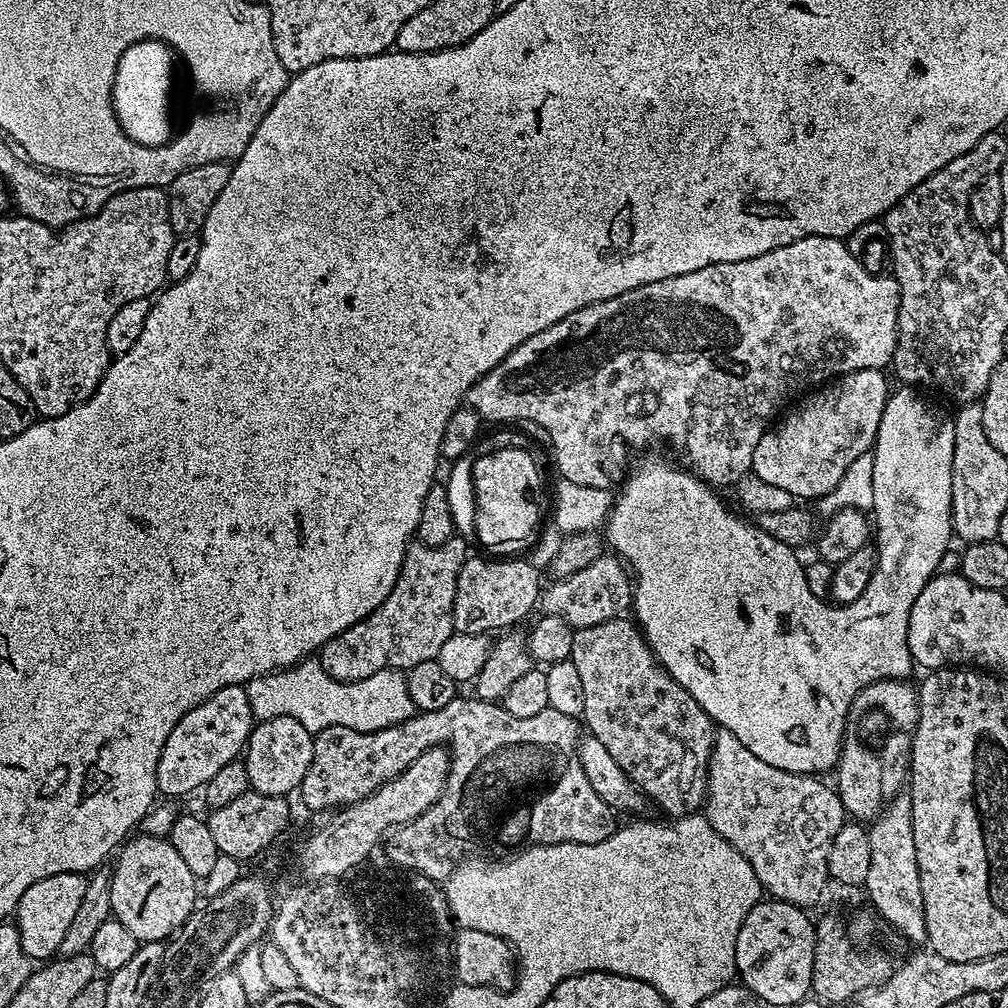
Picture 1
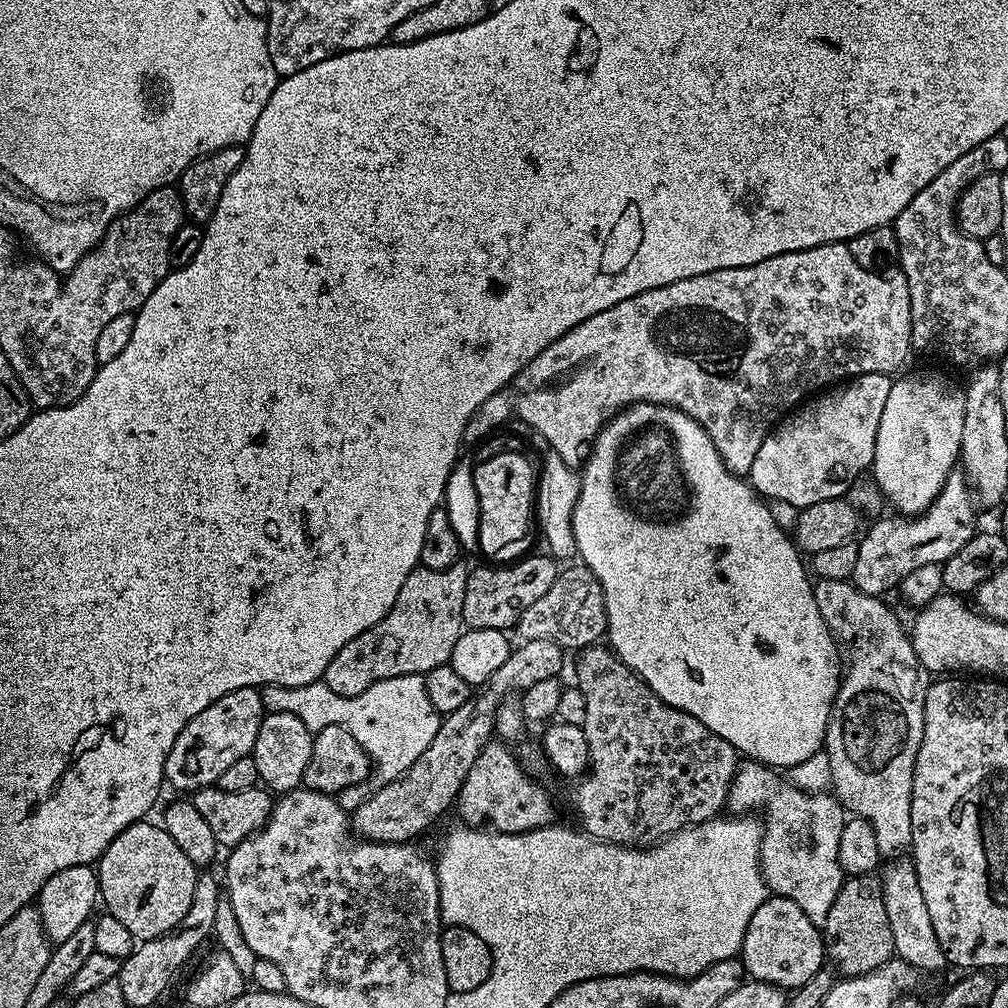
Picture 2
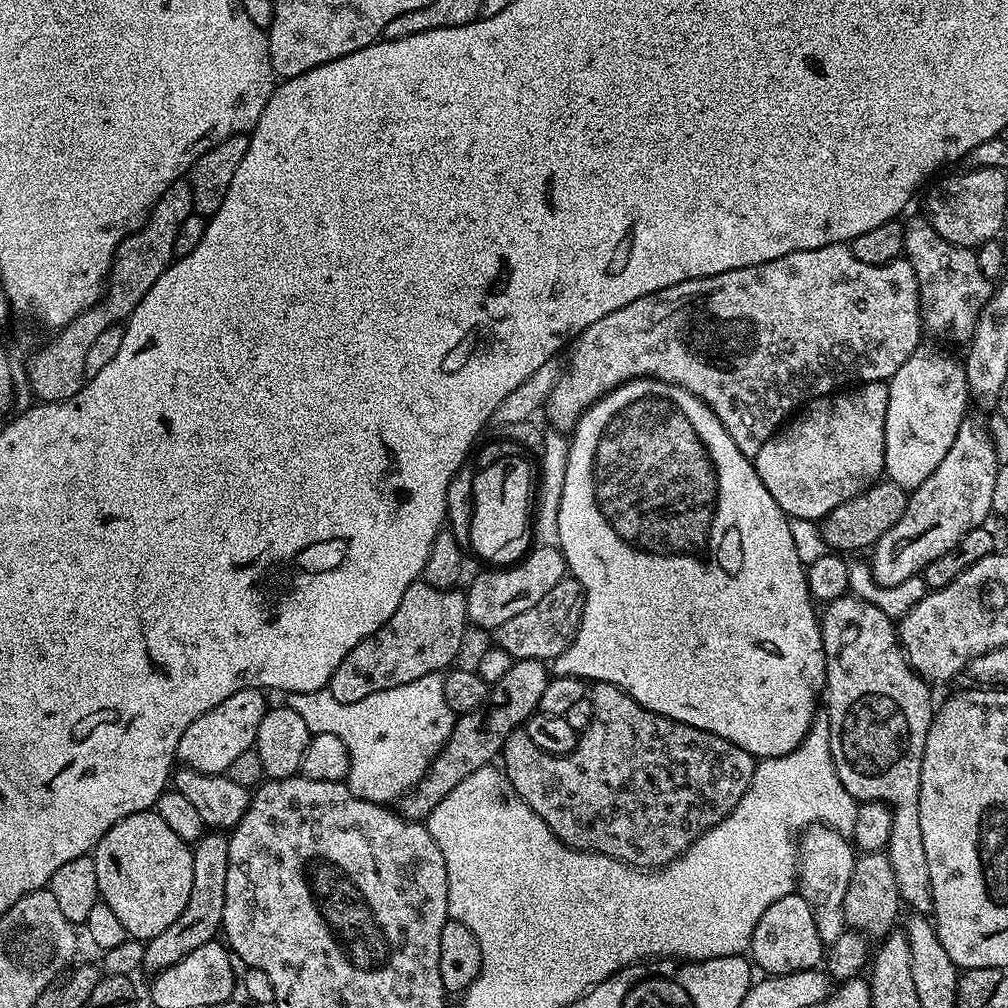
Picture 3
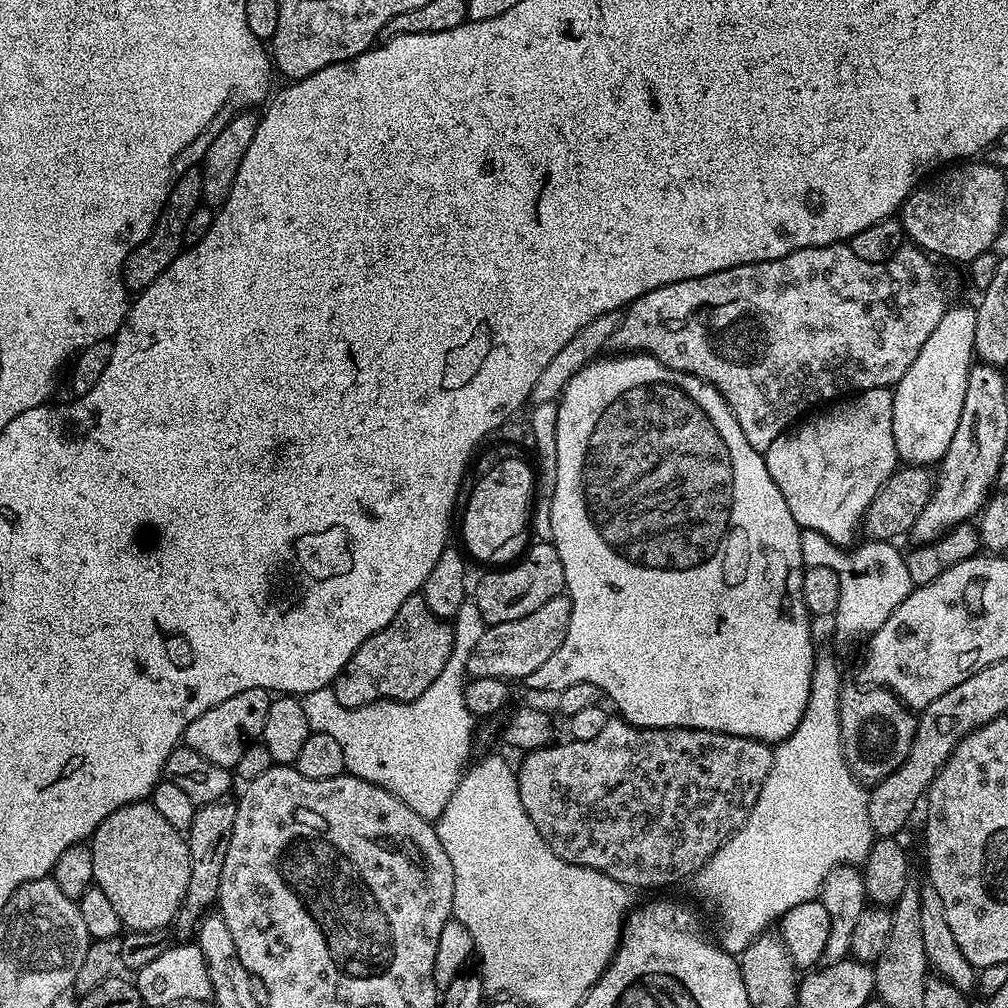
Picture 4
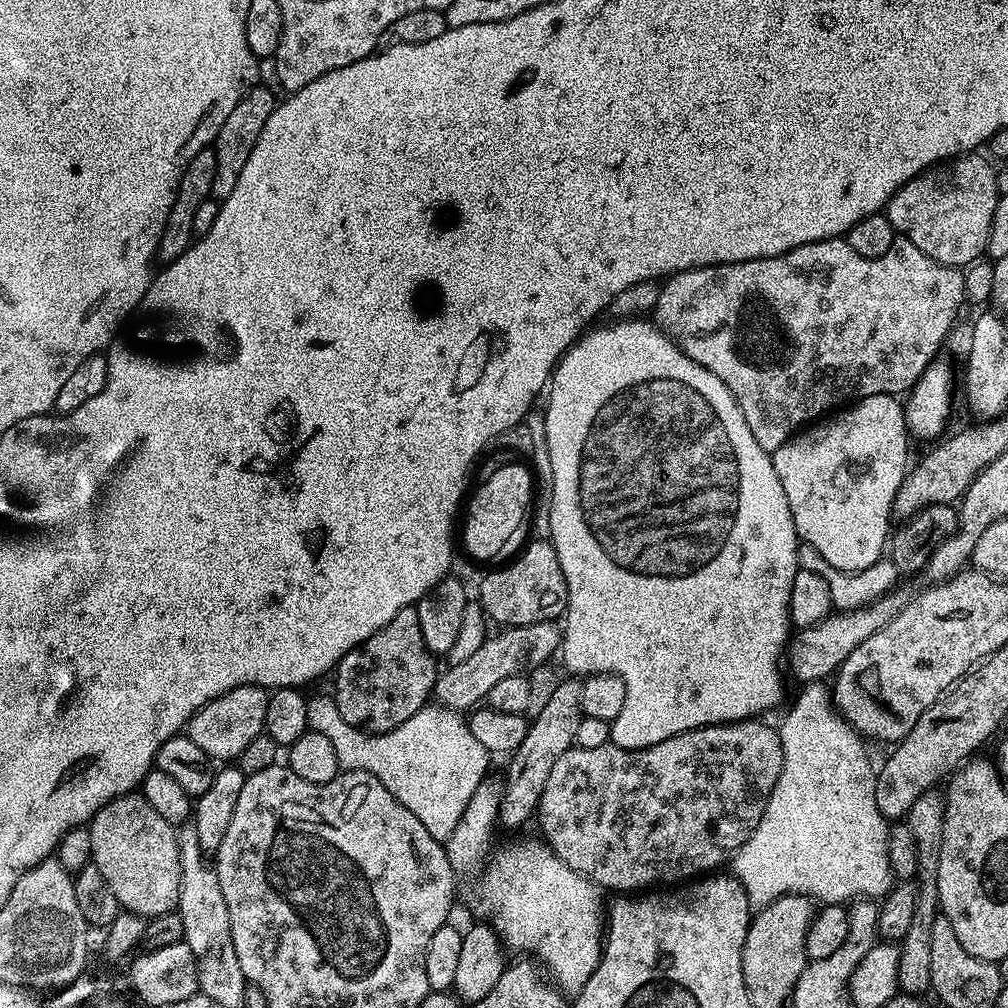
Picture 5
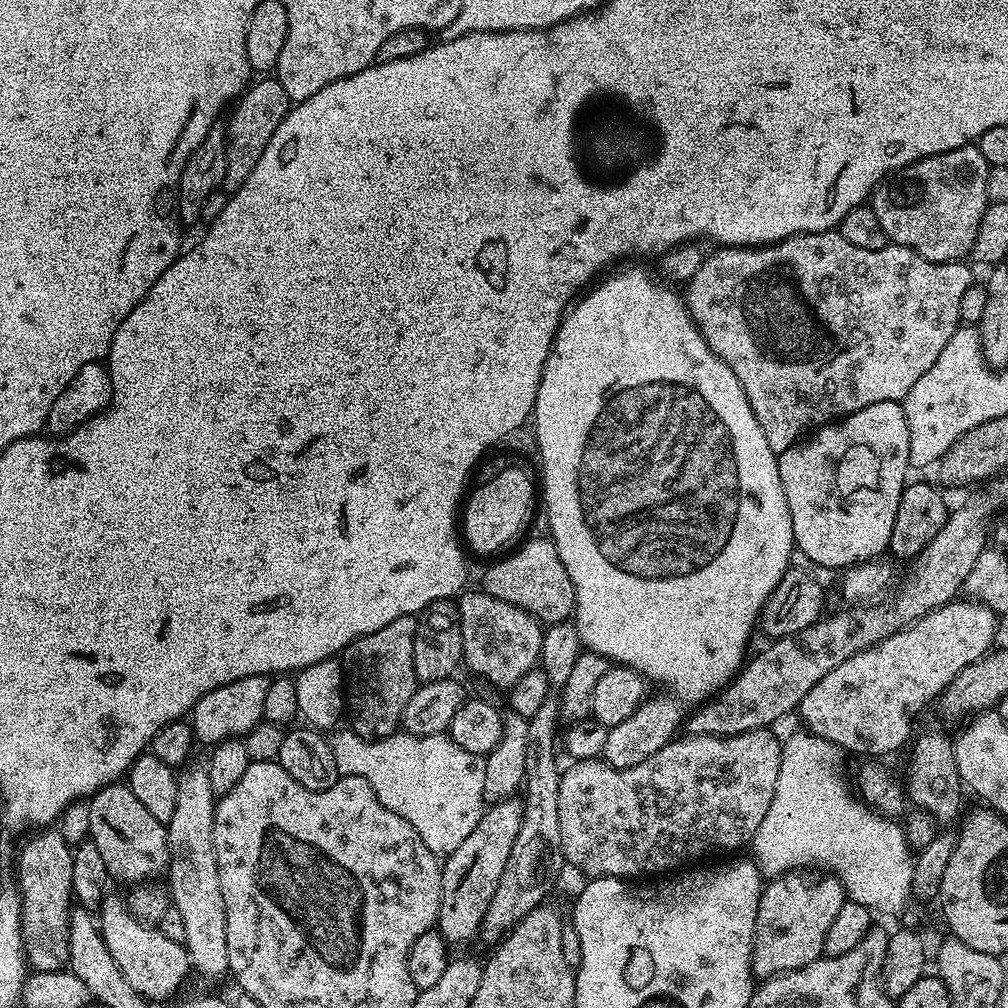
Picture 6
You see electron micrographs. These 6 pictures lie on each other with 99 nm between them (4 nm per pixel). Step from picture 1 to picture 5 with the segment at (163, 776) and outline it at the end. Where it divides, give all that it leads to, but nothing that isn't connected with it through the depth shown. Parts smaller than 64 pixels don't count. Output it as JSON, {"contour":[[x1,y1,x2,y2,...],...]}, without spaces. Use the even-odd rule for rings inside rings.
{"contour":[[253,684,238,686,199,708,188,719,186,735,213,761,235,761,242,754,242,750,246,750,246,746,250,746,250,742,254,742,254,738,258,738,264,732,269,695,269,689]]}

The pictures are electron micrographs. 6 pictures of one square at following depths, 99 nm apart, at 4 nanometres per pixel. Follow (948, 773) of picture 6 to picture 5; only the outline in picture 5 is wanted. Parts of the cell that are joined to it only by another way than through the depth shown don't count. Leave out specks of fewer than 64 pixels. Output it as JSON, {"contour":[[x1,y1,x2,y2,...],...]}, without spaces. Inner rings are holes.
{"contour":[[939,791,924,792,914,806,910,806,906,823,910,834,918,842,918,864,914,877,917,890,917,904,910,928,899,941,898,958,899,991,904,994,924,994,931,989,930,978,930,926,938,914,938,854,942,850,942,822,944,821,944,798]]}

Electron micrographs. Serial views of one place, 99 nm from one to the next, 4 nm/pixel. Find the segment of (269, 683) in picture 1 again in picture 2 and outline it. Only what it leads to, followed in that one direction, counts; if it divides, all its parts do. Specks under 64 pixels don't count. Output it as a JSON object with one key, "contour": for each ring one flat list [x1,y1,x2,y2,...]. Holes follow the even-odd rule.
{"contour":[[402,674,398,678,386,678,382,682,374,682,374,686,370,686,370,690,357,696,339,696,334,694,334,690,330,690,330,686,317,682,297,688,270,684,261,691,260,697,268,712,294,714,298,718,302,718,304,725,313,734,321,732,331,724,339,724,347,732,354,734,358,746,362,746,362,750,366,750,368,755,371,764,370,784,373,789,394,782,405,770,414,766,414,762,418,762,418,754,422,754,422,750,426,750,426,746,430,746,430,742,434,742,434,734,438,734,442,719,442,713,434,710,434,706,430,706,430,698,426,694,426,682,421,674]]}

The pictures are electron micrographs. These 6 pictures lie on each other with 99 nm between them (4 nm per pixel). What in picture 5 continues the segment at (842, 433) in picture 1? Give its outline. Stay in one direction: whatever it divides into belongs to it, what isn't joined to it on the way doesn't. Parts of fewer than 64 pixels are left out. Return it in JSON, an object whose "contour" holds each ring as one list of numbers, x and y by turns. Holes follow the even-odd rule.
{"contour":[[874,394,873,396,866,397,864,400,855,401,847,410,837,411,835,414,805,427,797,432,795,436,791,436,782,446,778,446,776,452,771,453,774,474,780,476,782,490,786,490,786,502,790,506,790,514,794,518,797,537,803,543,814,546,814,550,818,550,818,554,822,554,822,558,826,558,826,562,830,562,830,566,834,566,843,572,858,573,865,572,867,568,872,568,874,562,878,562,885,555,886,545,890,540,890,529,894,524,892,503,902,486,905,476,910,471,910,459,908,460,910,433,908,431,908,424,904,420,904,404,898,401,899,399,896,396,887,396,886,394]]}

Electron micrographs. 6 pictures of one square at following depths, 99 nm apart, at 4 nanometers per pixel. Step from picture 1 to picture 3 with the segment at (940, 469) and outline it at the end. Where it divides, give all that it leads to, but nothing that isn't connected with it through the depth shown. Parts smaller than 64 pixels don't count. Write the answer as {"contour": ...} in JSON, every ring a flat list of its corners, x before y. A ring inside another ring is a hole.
{"contour":[[917,350,887,381,888,405,886,406,886,434,884,435,884,470,891,483,900,485,905,490,917,488,934,470,938,470,938,462,946,458,946,450,954,443,954,434,958,434,958,426,970,412,968,383,964,373,964,365,959,359,947,356,944,352,924,352],[645,378,642,380,628,380,622,386,615,388,614,391,607,392,602,399,589,406,580,415,579,422,576,423,575,428,570,433,566,478,562,482,562,502,558,506,558,538,560,539,558,547,560,553,564,556,564,563,571,579,578,581,580,589,584,592,584,609,580,619,580,628,572,640,572,645,562,655,551,661,551,671,558,676,578,676,585,682,612,683,614,686,621,688,630,698,634,698,634,702,638,702,646,710,688,724,691,728,705,728,707,732,713,732,716,736,734,742,742,750,746,750,757,758,782,756,787,752,794,751,802,742,804,735,808,733,813,716,817,715,816,699,819,696,821,699,826,685,824,682,824,647,820,637,818,612,817,609,812,609,814,601,806,582,806,566,800,561,794,550,794,538,790,534,789,519,790,517,782,510,782,506,778,506,778,502,774,502,770,490,766,490,766,486,762,486,762,478,758,478,755,463,749,457,744,456,738,450,738,446,734,446,734,438,730,438,730,434,726,434,726,426,722,426,722,422,714,414,714,410,710,410,710,406,706,406,706,402,702,402,694,394,690,394,690,390,686,390,677,384,667,384,661,380]]}

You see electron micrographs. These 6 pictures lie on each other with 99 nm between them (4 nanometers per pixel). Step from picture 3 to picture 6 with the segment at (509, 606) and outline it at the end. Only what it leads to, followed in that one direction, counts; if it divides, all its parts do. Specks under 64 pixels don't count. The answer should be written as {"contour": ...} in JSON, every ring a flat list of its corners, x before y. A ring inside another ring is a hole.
{"contour":[[528,538,517,552,509,551,509,556,501,555,501,560,493,559,484,572,482,590,494,598,502,598,502,602,510,602,510,606,518,606,536,617,541,625,557,624,569,619,576,611,576,591,574,582,570,582,570,574,566,574,566,566,562,566,562,558,558,558,556,543,550,538]]}

